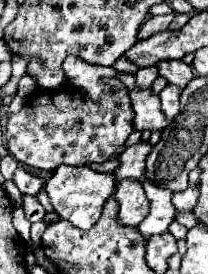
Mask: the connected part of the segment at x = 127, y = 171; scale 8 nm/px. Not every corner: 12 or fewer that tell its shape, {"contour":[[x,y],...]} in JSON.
{"contour":[[138,142],[120,154],[112,172],[116,184],[144,176],[148,142]]}

